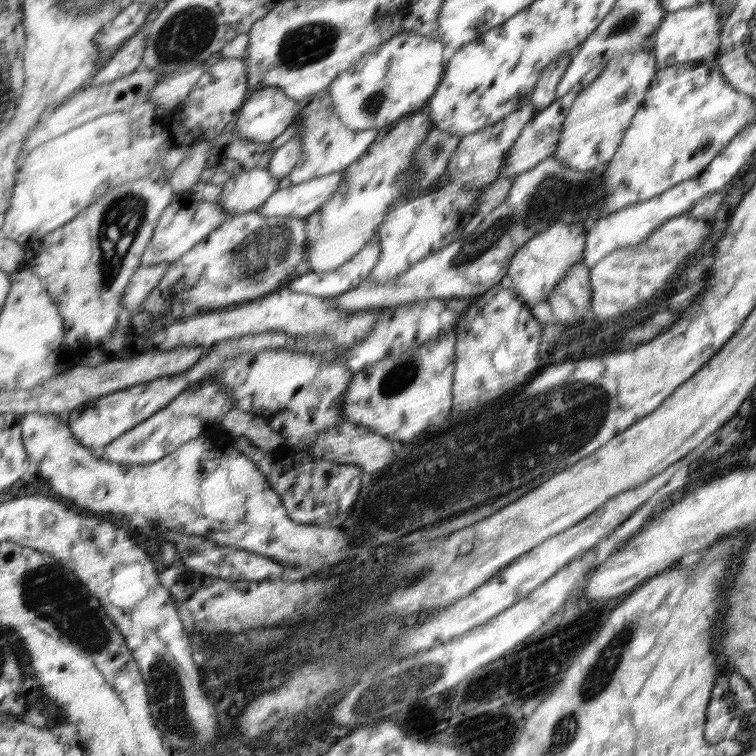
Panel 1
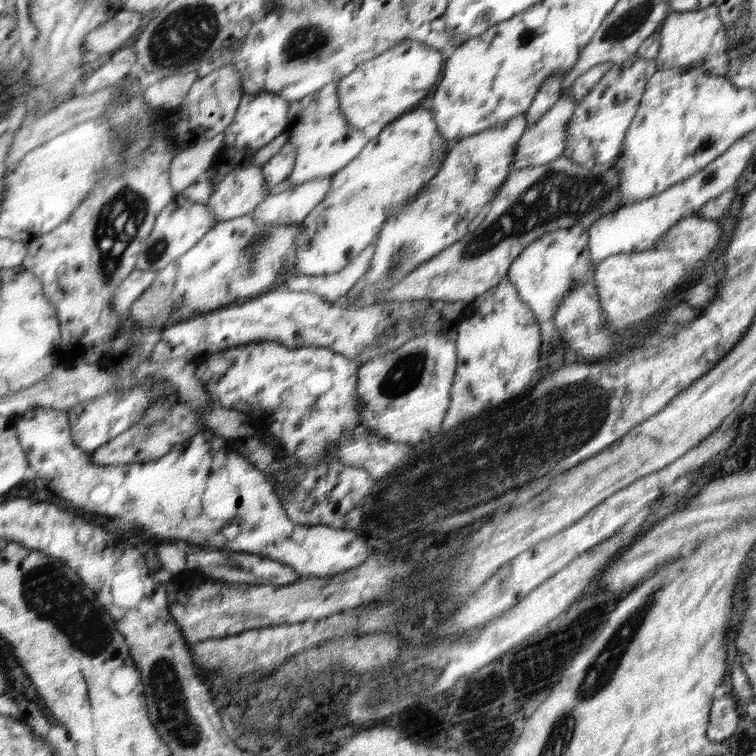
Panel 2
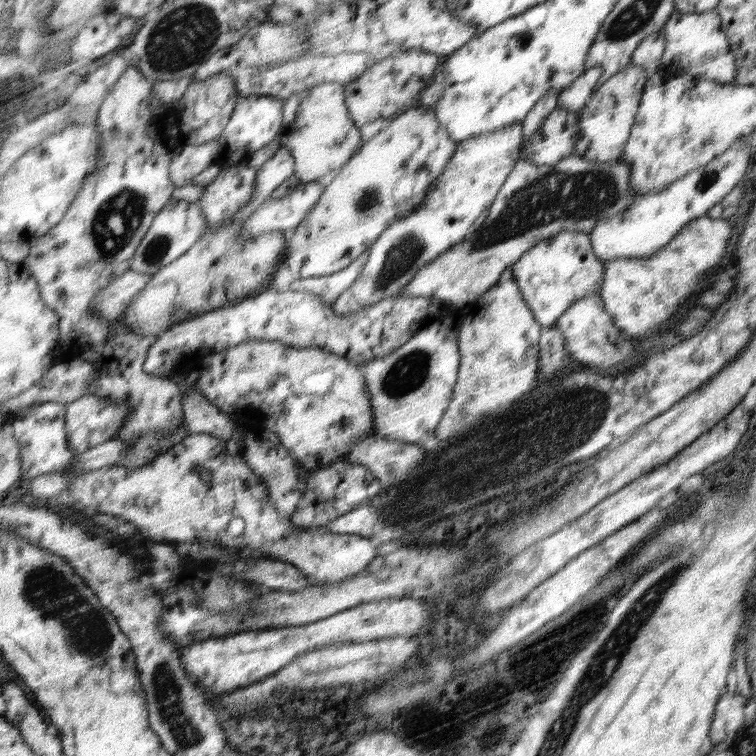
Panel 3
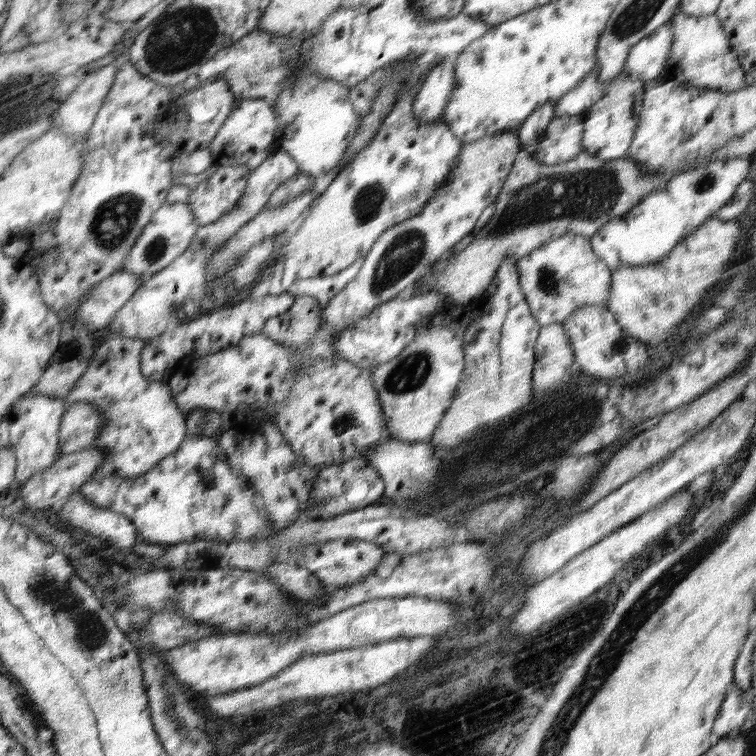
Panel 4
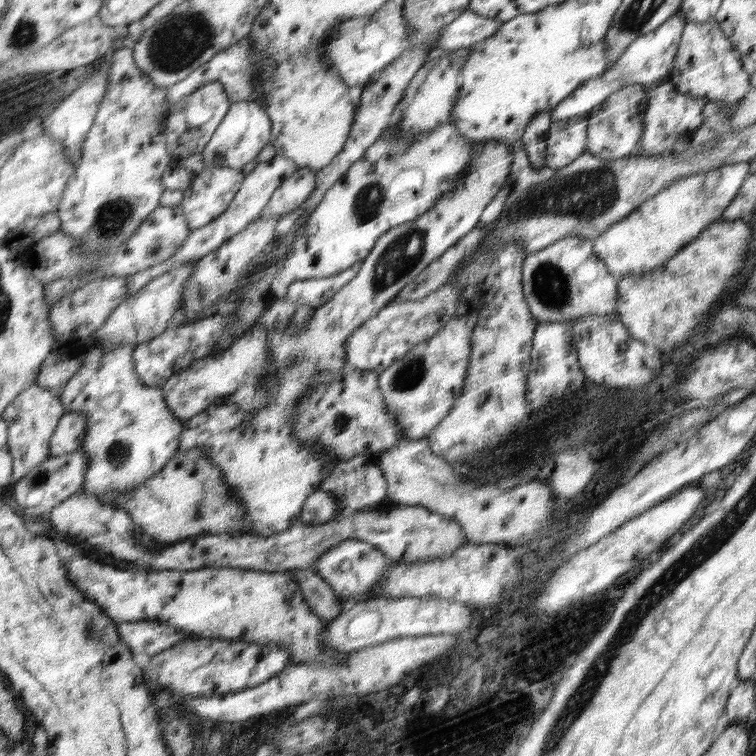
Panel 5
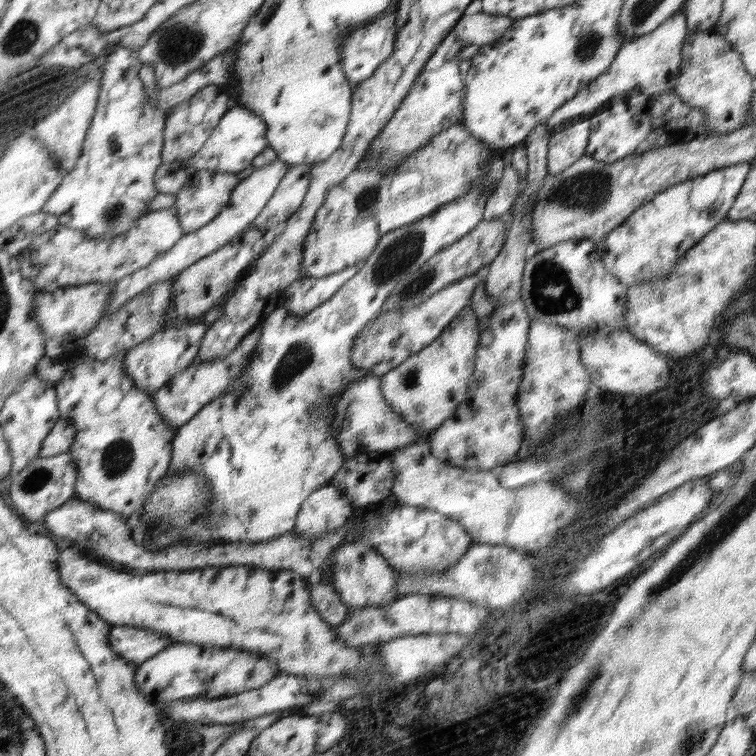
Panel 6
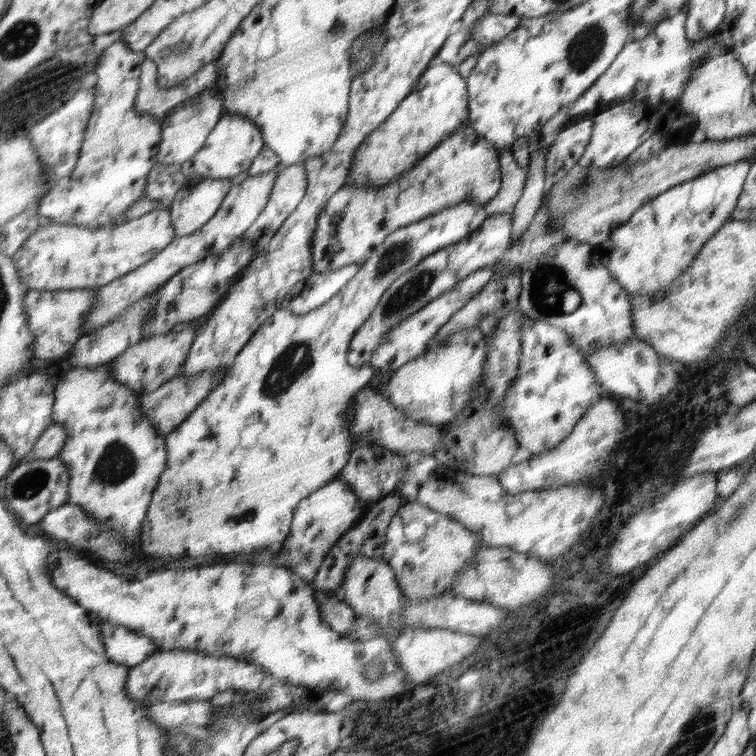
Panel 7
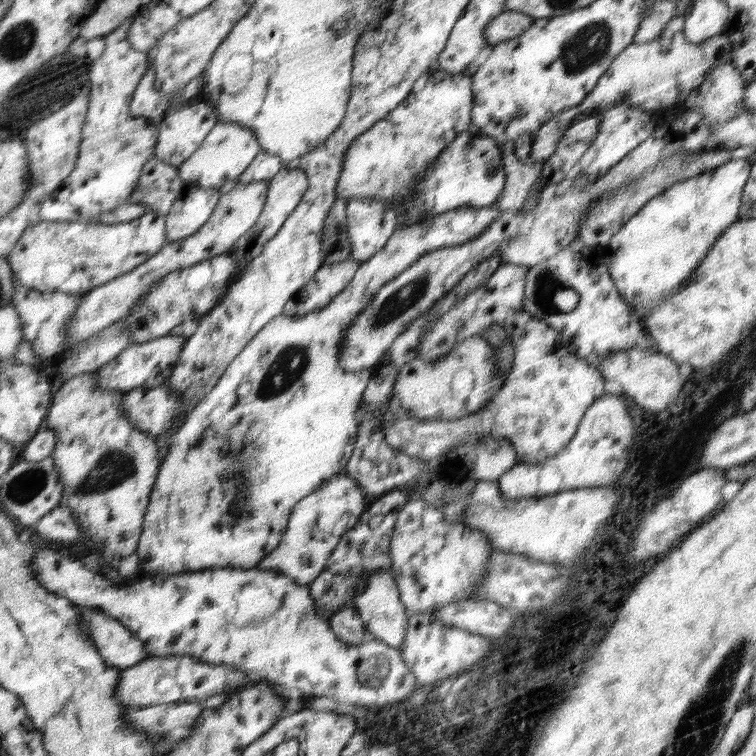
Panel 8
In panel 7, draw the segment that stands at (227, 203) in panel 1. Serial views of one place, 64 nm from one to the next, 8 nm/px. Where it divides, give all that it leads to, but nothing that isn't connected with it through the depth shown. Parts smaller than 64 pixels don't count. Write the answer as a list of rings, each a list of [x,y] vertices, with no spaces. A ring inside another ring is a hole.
[[[201,178],[201,181],[189,184],[181,190],[170,205],[176,237],[192,234],[206,224],[216,214],[224,196],[232,188],[232,182],[228,178]]]

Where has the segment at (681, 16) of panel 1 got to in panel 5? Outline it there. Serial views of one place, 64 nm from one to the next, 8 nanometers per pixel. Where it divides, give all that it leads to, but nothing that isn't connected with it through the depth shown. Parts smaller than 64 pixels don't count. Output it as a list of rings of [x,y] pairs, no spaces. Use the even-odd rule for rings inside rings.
[[[715,18],[704,23],[686,20],[672,71],[676,89],[682,93],[706,97],[724,103],[725,106],[733,106],[734,103],[742,101],[751,87],[750,75],[743,69],[740,53],[735,50],[726,33],[718,27]]]

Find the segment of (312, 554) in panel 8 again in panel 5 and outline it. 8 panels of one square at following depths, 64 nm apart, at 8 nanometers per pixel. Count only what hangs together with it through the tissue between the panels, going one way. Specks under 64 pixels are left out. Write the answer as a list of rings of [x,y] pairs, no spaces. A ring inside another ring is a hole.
[[[318,489],[307,498],[299,520],[302,523],[322,525],[336,519],[338,515],[340,515],[340,504],[336,502],[336,498]]]

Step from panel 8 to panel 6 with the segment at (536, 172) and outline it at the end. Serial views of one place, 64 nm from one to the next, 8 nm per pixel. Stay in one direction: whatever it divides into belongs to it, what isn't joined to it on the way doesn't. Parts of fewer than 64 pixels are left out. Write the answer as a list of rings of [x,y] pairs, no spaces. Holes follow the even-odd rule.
[[[505,156],[504,161],[506,161],[506,166],[504,166],[504,172],[502,172],[499,185],[488,202],[486,202],[486,206],[484,206],[484,212],[482,214],[484,221],[505,218],[514,207],[514,198],[518,196],[520,176],[518,176],[518,172],[512,168],[510,156]]]

